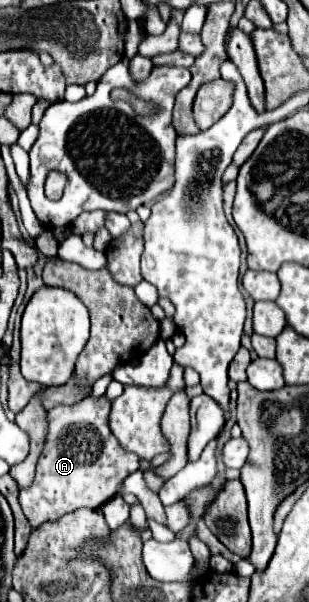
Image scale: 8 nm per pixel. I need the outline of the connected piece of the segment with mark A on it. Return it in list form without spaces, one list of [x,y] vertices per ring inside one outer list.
[[[85,397],[83,401],[77,401],[73,405],[59,405],[47,413],[49,435],[37,463],[35,479],[27,489],[21,489],[19,493],[19,503],[31,527],[39,527],[45,521],[57,521],[63,515],[73,513],[75,509],[81,509],[81,507],[87,507],[87,509],[101,507],[105,501],[109,501],[119,493],[123,481],[131,473],[141,469],[141,457],[121,449],[121,445],[109,431],[109,425],[107,425],[109,409],[111,409],[111,403],[105,397],[99,397],[99,399]]]

